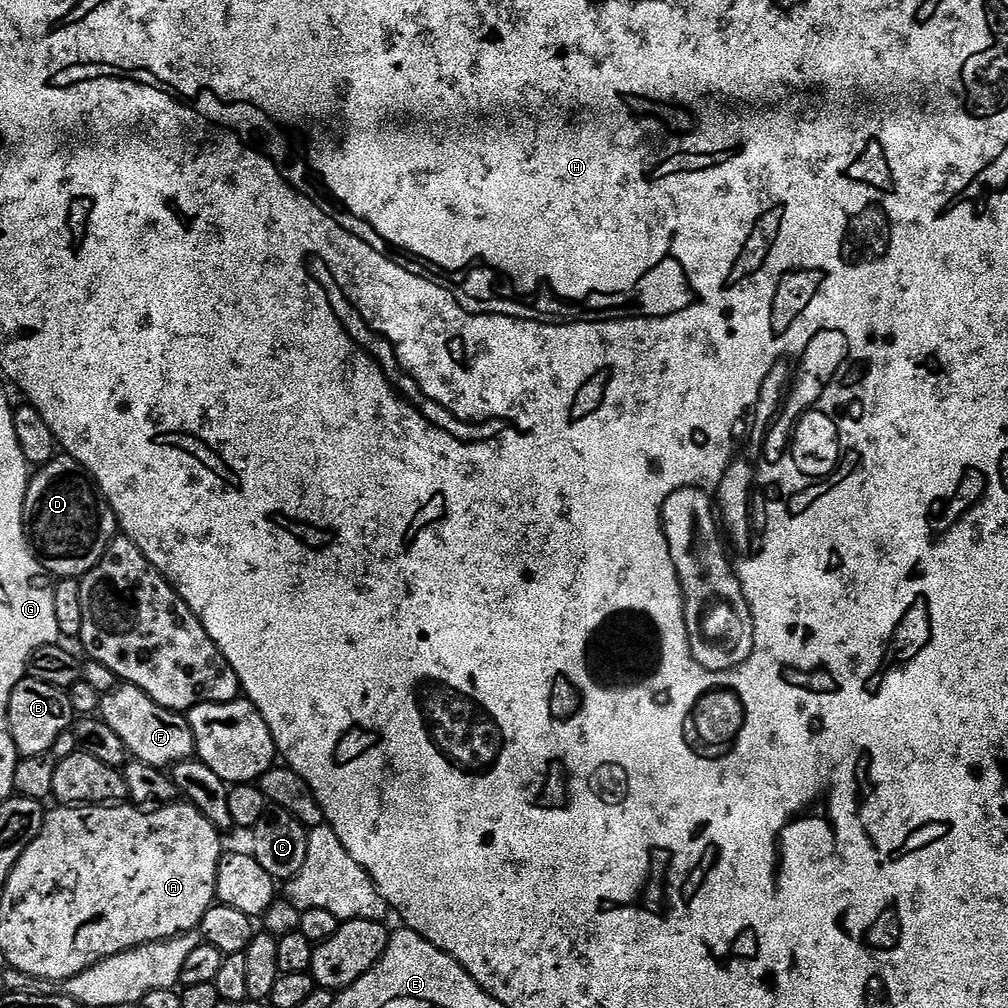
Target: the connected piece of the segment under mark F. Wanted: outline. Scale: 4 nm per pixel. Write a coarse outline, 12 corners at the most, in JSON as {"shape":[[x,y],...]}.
{"shape":[[138,686],[103,693],[98,716],[133,761],[196,756],[187,715]]}

